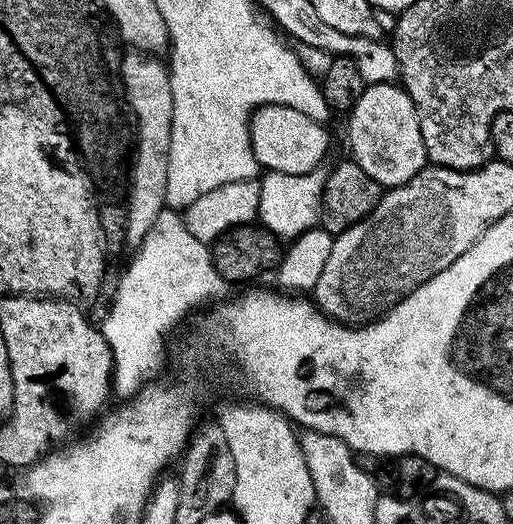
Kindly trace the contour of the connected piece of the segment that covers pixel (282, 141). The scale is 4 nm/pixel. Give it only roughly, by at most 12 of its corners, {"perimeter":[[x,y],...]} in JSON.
{"perimeter":[[280,104],[250,113],[260,169],[309,174],[331,148],[324,125]]}

